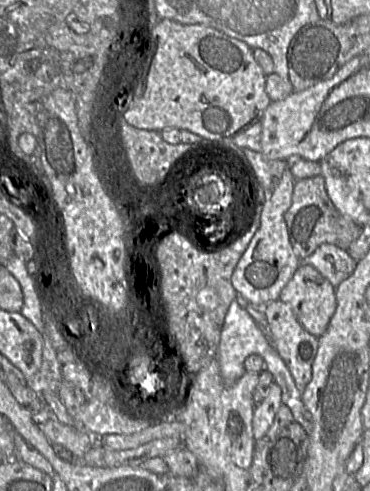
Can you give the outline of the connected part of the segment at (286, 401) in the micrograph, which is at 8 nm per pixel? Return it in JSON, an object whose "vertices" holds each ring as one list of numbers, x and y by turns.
{"vertices":[[233,300,224,319,219,347,215,355,215,359,219,363,220,374,227,385,233,385,244,375,246,372,244,361,252,354,259,355,264,359,266,363,265,370,273,375,274,382,281,388,282,404,290,408,293,414,293,421,303,426,309,435,312,430,312,419,302,401,302,390,297,387,285,362,275,350,272,341,258,327,251,315,238,304,237,300]]}

